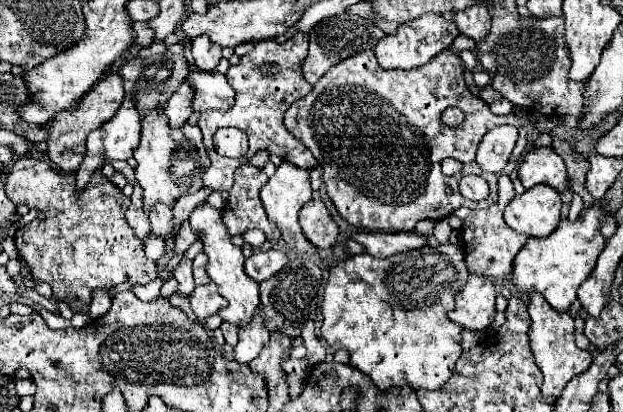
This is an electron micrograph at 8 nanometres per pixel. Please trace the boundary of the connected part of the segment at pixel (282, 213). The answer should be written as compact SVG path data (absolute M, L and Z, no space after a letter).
M282 162L274 176L270 176L270 180L266 182L266 186L260 190L260 198L264 204L264 210L268 214L268 218L280 228L282 232L282 240L296 252L296 254L306 254L306 256L318 256L318 250L306 240L306 236L300 230L298 224L298 212L300 208L312 198L312 190L310 190L310 170L302 170L298 166L292 166L290 162Z

